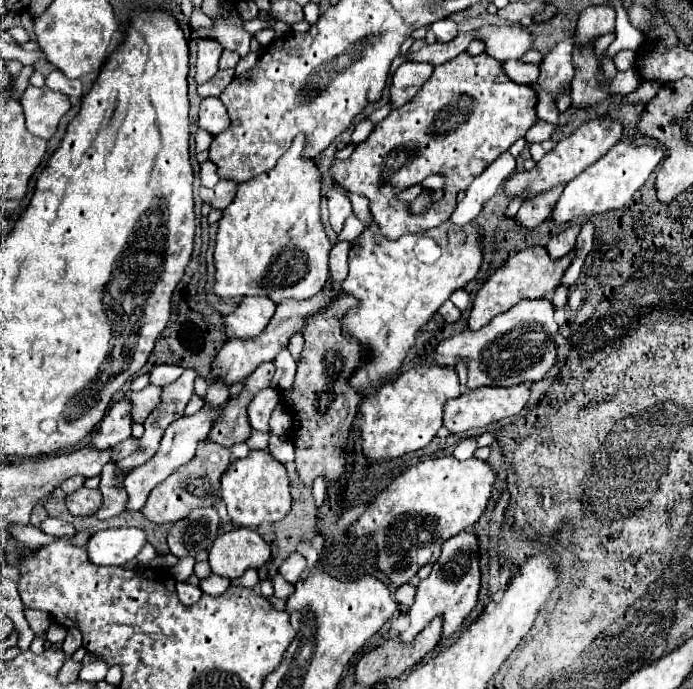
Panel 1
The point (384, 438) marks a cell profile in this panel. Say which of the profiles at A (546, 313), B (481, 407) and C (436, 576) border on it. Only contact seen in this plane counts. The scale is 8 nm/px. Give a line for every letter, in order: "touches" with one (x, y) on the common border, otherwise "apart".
A: touches (440, 364)
B: touches (443, 408)
C: apart

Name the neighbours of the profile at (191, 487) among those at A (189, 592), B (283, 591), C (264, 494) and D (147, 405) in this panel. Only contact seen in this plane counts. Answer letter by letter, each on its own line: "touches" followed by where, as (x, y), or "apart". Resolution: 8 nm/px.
A: apart
B: apart
C: touches (220, 479)
D: apart

